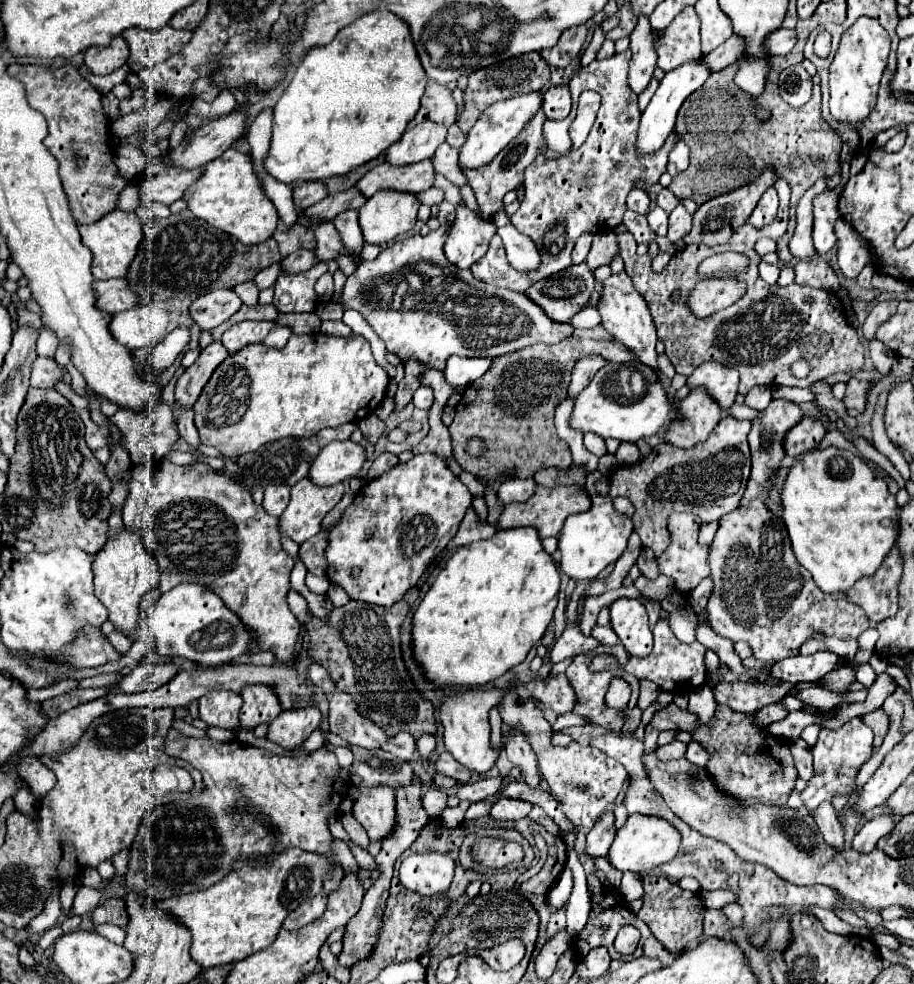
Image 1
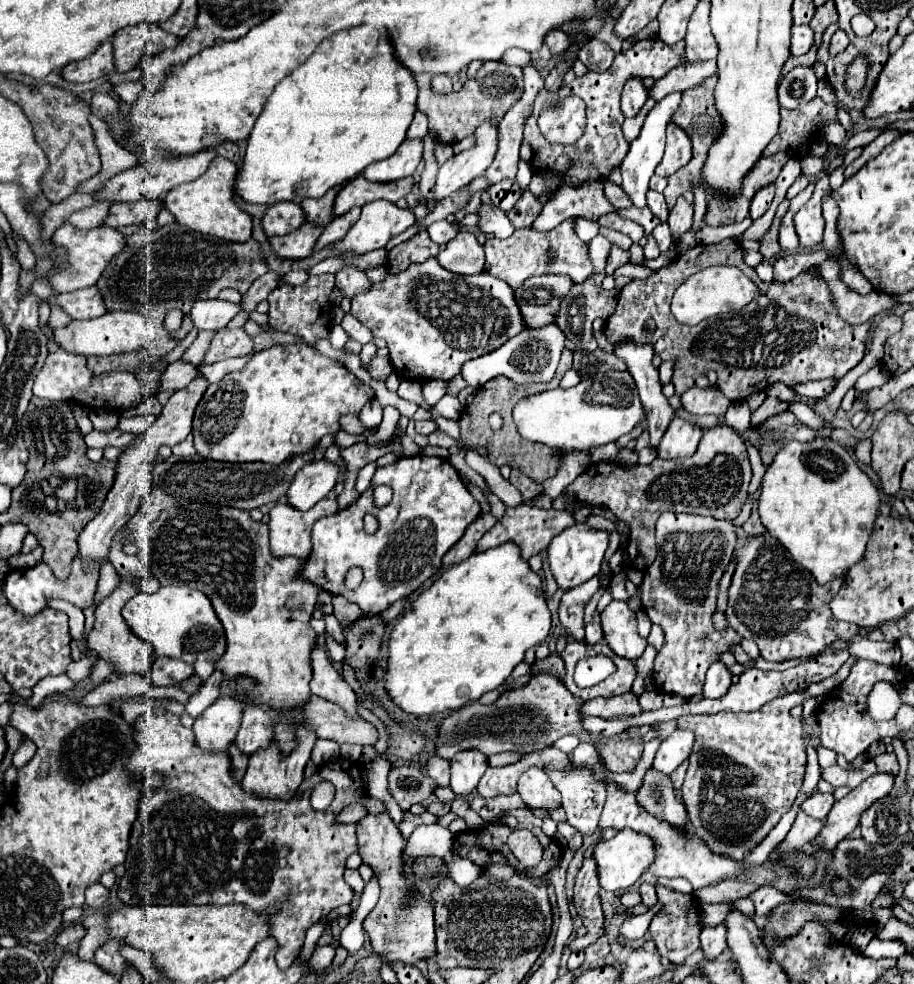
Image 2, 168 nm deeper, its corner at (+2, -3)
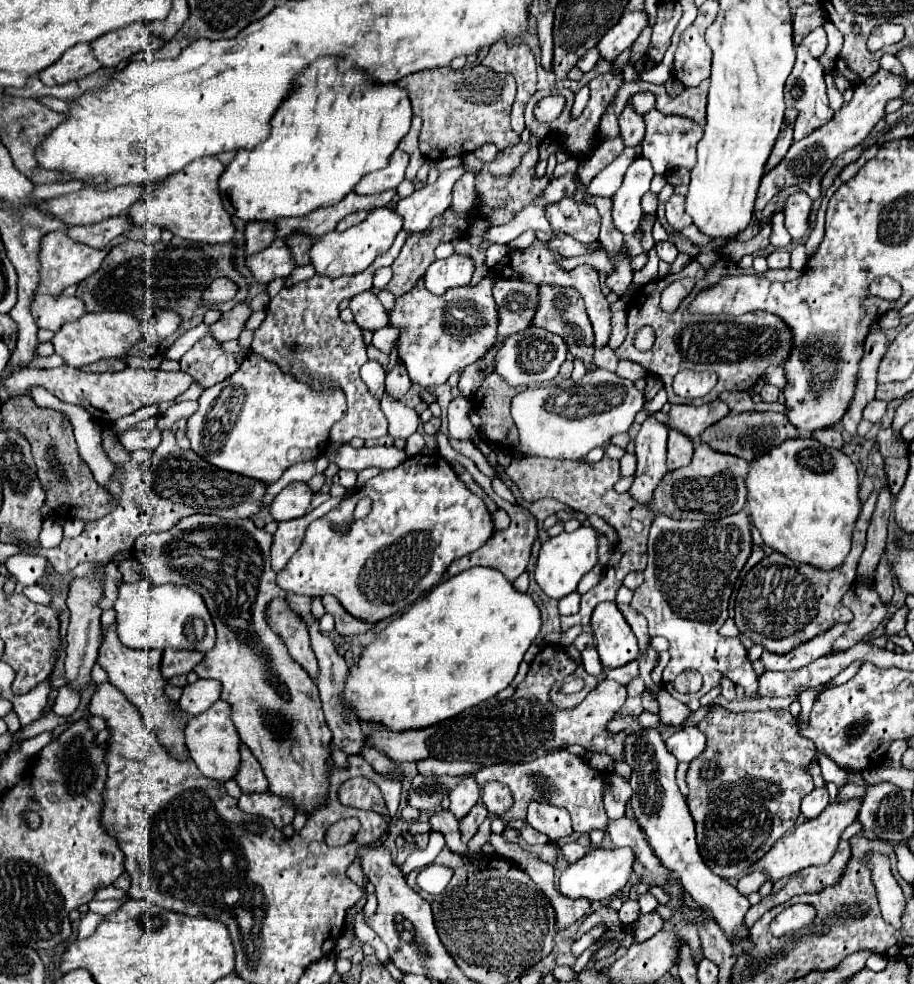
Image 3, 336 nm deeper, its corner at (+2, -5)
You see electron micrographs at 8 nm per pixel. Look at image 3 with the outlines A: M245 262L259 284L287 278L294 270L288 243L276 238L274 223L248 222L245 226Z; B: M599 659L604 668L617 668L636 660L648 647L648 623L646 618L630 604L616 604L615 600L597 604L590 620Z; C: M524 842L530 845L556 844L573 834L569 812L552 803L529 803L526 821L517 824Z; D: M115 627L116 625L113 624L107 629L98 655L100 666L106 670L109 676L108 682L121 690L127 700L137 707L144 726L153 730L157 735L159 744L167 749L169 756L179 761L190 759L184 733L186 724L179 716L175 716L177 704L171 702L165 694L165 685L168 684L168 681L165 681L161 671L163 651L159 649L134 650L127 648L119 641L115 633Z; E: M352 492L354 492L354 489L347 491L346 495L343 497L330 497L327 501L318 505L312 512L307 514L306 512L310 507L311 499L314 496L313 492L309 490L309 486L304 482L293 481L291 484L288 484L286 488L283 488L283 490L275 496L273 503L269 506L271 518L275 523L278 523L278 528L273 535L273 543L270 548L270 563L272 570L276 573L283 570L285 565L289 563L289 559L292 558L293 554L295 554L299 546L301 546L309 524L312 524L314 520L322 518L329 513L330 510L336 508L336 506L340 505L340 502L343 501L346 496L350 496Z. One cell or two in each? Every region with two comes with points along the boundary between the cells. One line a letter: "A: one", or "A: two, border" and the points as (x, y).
A: two, border (276, 238), (261, 251), (246, 257)
B: two, border (618, 604), (618, 609), (630, 627), (641, 651)
C: two, border (526, 821), (538, 831), (544, 833), (550, 842)
D: one
E: two, border (306, 513), (292, 519), (278, 523)

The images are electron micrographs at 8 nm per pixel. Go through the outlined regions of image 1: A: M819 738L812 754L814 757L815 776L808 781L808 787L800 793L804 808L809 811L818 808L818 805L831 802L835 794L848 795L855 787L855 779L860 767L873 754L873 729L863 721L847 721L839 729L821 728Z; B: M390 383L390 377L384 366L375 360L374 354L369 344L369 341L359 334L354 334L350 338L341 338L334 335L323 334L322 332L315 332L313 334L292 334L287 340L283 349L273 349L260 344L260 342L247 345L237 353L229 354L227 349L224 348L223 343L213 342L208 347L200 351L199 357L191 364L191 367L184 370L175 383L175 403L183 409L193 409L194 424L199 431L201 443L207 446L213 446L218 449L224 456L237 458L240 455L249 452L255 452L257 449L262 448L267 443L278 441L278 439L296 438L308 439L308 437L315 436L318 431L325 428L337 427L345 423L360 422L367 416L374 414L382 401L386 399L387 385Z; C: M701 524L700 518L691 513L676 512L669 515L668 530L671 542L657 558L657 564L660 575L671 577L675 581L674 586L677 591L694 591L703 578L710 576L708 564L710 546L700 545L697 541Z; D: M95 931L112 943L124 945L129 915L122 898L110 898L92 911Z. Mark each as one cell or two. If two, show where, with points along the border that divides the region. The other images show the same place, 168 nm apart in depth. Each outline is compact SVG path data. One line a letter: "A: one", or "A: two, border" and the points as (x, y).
A: one
B: two, border (230, 356), (227, 356), (214, 370), (192, 408)
C: one
D: two, border (95, 927), (102, 923), (111, 923), (125, 930)

